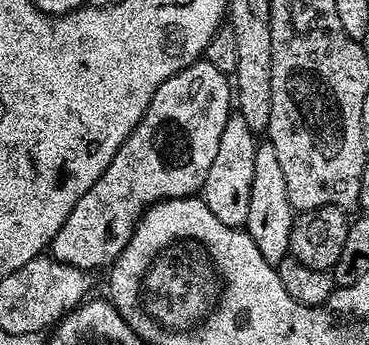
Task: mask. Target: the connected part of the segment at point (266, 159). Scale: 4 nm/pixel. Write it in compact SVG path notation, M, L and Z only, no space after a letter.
M268 139L259 140L256 167L252 167L252 200L248 203L248 219L244 228L270 265L278 266L289 254L289 236L292 235L295 216L296 210L288 199L288 183L284 183L284 171L280 167L280 159L276 159L276 147L272 147Z

